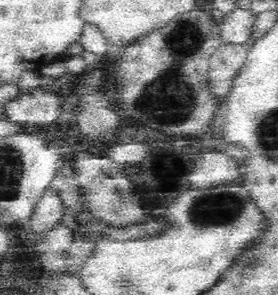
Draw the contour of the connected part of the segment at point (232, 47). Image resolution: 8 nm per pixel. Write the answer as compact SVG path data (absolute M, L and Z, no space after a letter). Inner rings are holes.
M222 42L210 56L211 92L222 98L221 108L224 108L224 100L232 86L232 78L236 76L237 72L240 72L240 66L244 64L249 48L250 42L244 42L244 44Z

